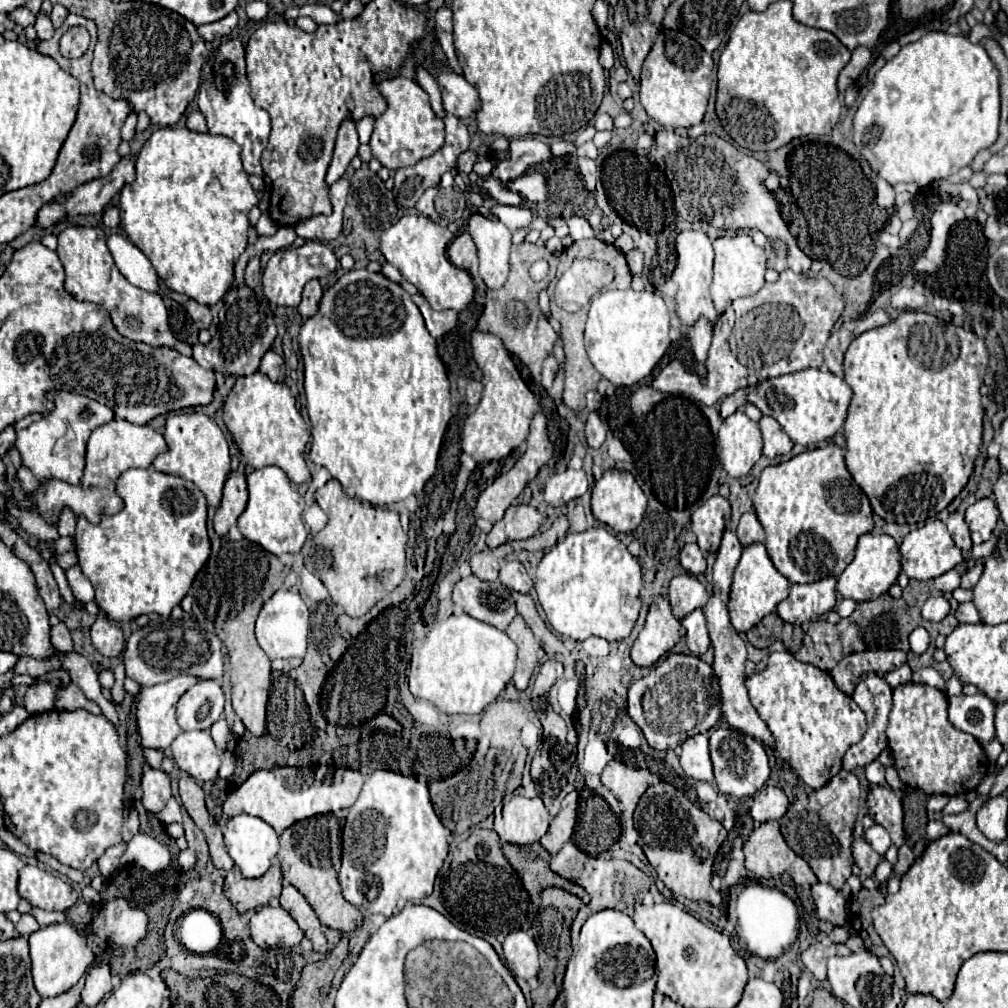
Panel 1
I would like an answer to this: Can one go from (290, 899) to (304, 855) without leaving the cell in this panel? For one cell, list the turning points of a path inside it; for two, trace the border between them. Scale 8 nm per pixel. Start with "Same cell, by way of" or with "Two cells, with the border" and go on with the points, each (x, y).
Two cells, with the border (283, 880), (293, 885), (306, 898), (306, 901), (310, 903), (324, 927)

